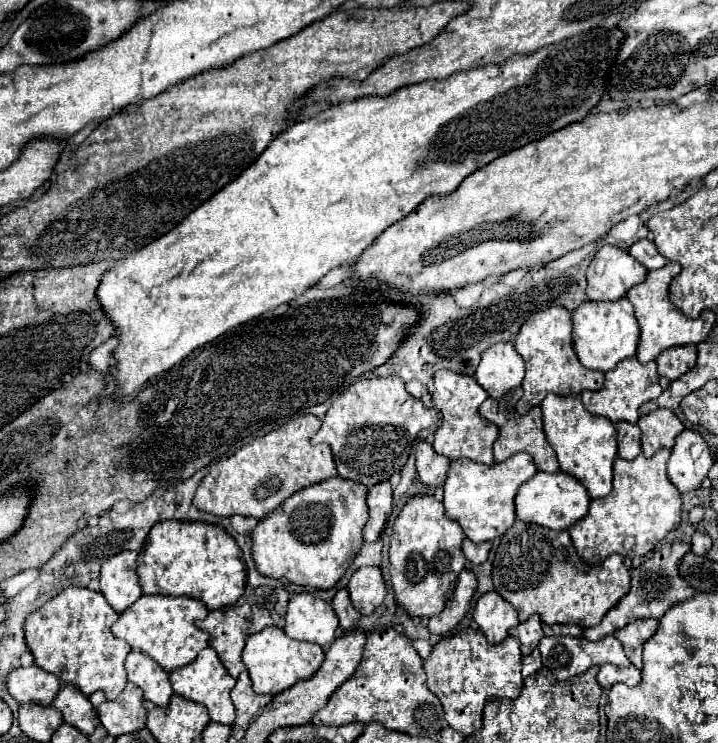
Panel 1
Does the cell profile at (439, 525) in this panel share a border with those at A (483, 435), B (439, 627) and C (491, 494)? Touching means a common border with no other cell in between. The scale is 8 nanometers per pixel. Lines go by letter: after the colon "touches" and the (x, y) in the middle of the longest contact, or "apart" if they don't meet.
A: apart
B: touches (450, 595)
C: touches (453, 519)

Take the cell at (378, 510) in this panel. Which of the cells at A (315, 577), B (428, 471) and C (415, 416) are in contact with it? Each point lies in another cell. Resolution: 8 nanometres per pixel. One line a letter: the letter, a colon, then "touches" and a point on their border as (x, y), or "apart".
A: touches (368, 514)
B: apart
C: touches (378, 481)

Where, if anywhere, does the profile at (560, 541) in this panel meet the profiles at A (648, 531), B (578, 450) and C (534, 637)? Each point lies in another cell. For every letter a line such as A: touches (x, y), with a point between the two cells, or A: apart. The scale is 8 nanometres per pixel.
A: touches (582, 559)
B: apart
C: touches (532, 615)

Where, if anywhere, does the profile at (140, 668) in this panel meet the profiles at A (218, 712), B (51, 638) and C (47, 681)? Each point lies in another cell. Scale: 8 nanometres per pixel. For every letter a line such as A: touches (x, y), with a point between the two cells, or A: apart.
A: touches (171, 683)
B: touches (124, 665)
C: apart

